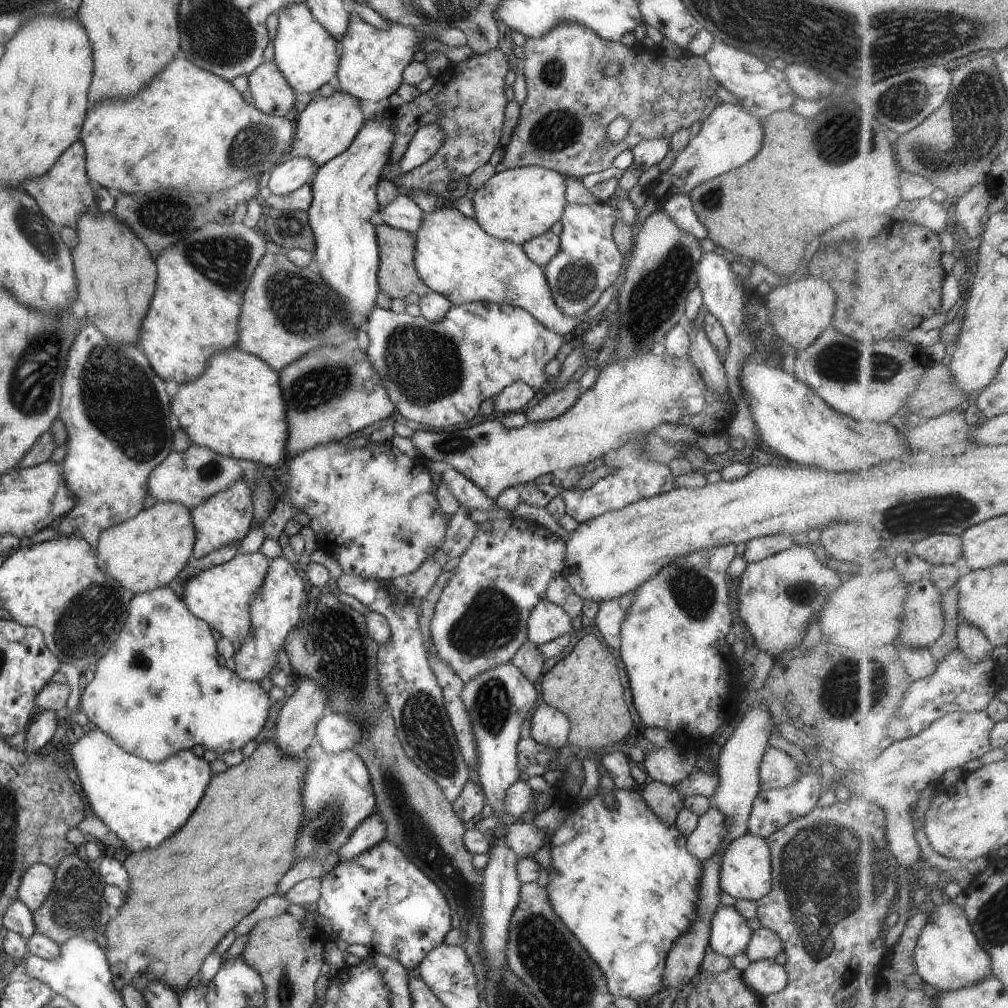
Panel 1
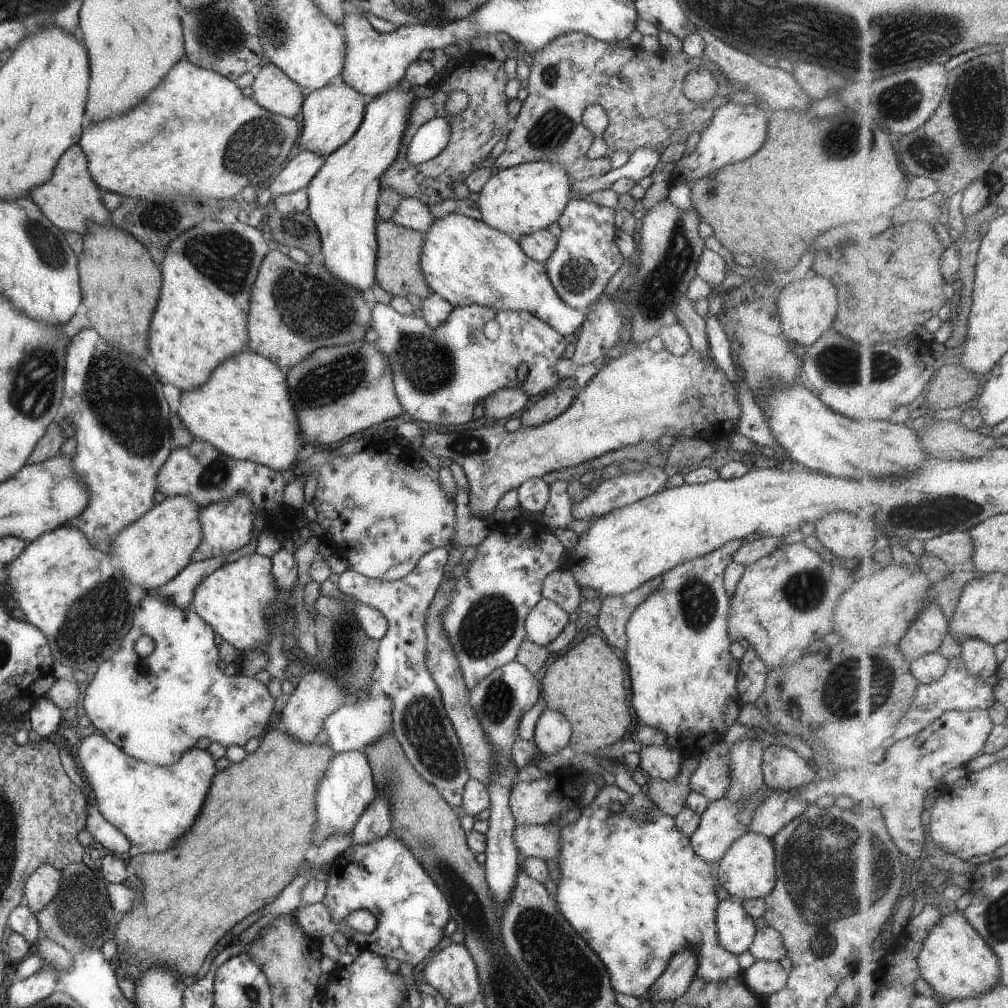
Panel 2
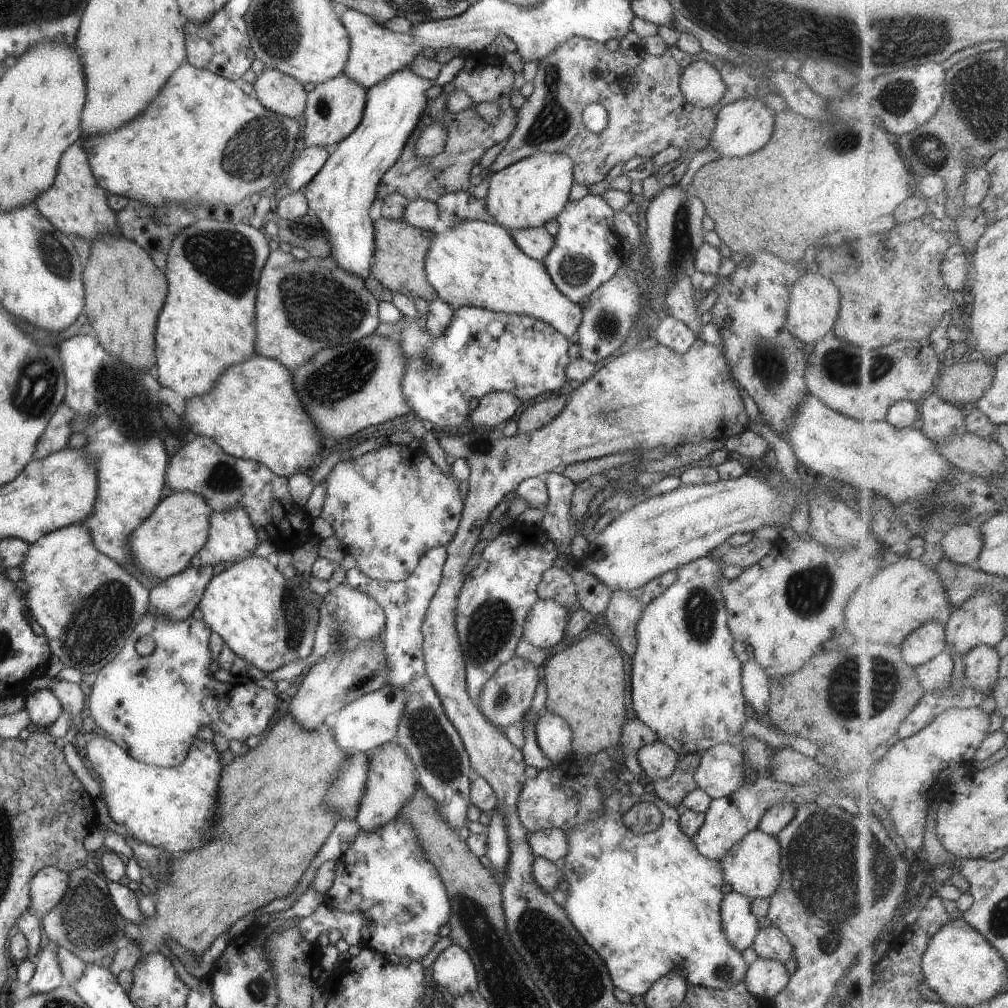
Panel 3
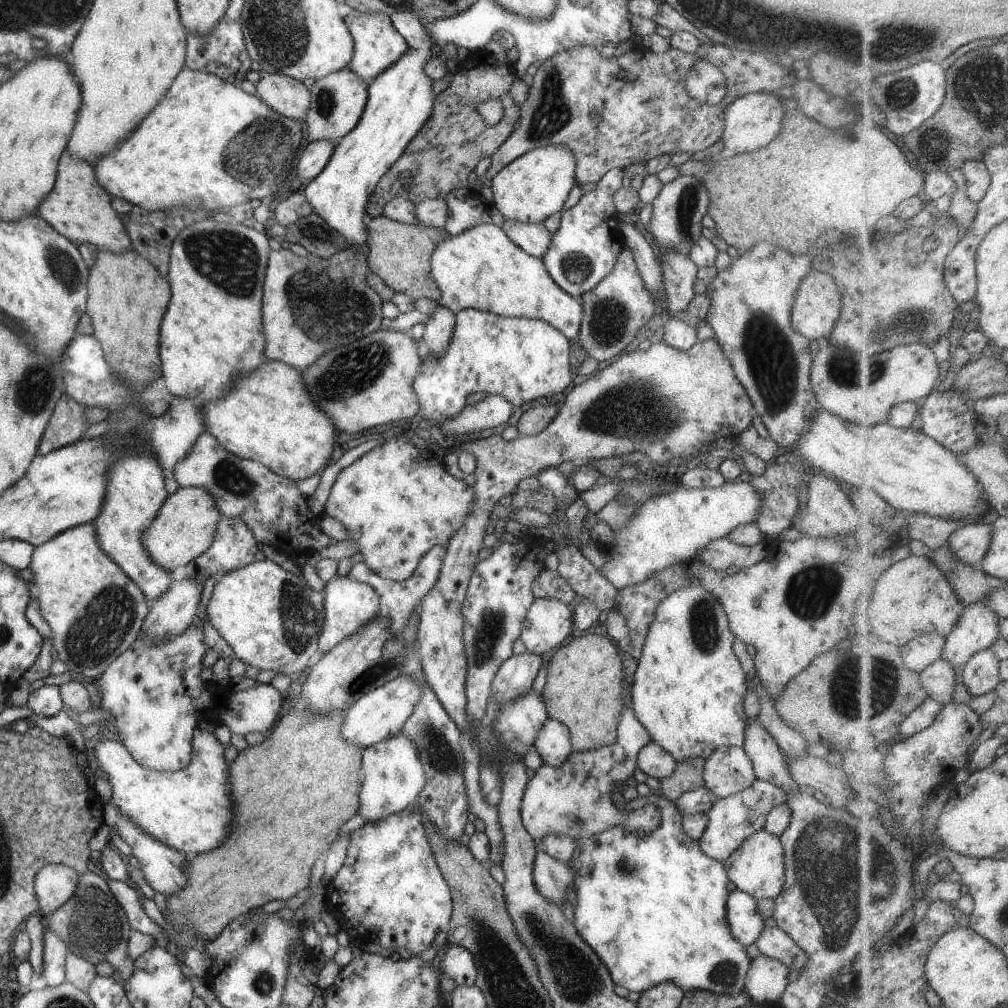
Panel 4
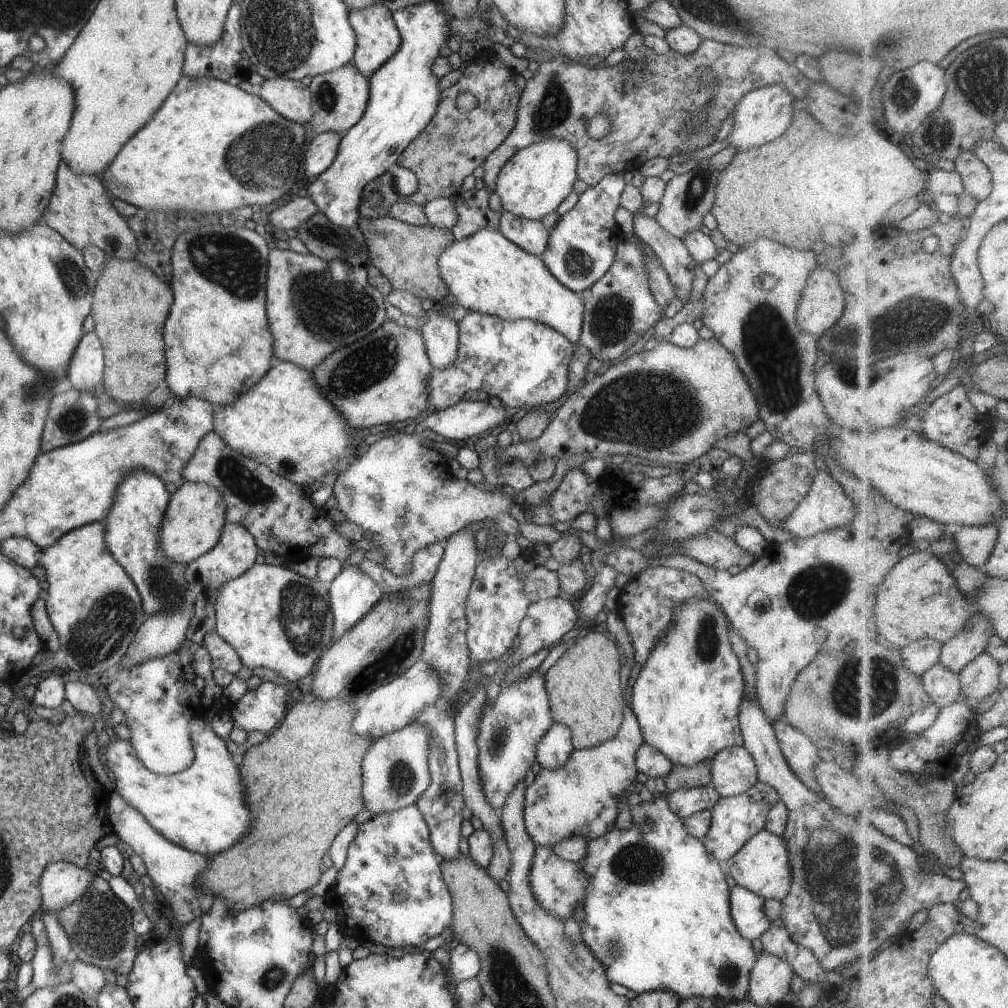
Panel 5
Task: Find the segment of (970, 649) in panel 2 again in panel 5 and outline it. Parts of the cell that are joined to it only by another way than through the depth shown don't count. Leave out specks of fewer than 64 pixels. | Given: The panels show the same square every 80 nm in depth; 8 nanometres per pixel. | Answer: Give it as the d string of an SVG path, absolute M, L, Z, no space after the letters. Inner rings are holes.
M983 653L978 656L965 670L962 670L960 679L962 693L965 696L963 703L974 710L977 704L987 700L1000 688L1002 666L991 655Z

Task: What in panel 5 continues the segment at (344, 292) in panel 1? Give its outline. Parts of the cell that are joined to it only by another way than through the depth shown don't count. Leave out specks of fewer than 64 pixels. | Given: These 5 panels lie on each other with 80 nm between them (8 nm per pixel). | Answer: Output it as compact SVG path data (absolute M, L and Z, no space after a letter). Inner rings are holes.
M435 1L415 3L392 12L392 21L399 31L400 43L396 51L368 79L368 99L361 118L341 134L337 154L333 162L307 186L306 195L313 201L319 213L326 216L333 224L343 228L355 226L363 187L376 176L389 170L396 163L398 154L411 142L413 137L423 130L435 112L440 89L438 78L431 72L432 62L439 54L439 48L446 44L448 36L448 20L446 12Z

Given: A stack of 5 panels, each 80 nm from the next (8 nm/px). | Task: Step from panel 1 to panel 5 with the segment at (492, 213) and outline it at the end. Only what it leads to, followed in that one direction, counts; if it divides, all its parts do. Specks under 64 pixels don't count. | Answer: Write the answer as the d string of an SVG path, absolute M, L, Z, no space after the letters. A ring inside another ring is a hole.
M544 138L516 150L499 169L493 192L499 197L503 211L515 217L537 220L549 214L573 191L577 155L565 139Z

